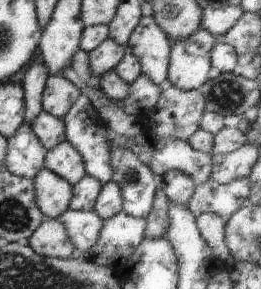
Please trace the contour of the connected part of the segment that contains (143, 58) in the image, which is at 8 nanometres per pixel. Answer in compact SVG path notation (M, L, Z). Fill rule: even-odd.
M142 17L127 42L128 52L140 59L141 71L159 87L167 80L171 42L152 17Z

